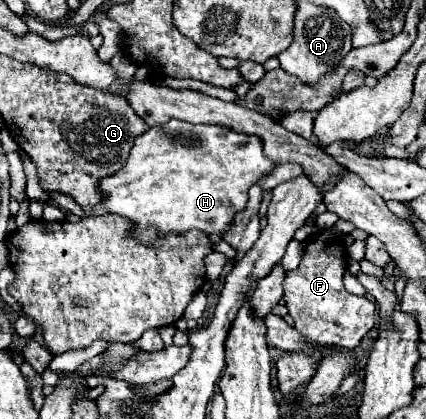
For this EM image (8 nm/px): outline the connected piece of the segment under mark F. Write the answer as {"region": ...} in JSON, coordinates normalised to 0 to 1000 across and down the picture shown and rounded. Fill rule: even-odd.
{"region":[[[746,549],[714,578],[714,606],[704,635],[671,649],[667,663],[667,721],[676,749],[690,759],[690,783],[709,792],[728,816],[751,826],[798,821],[803,831],[836,831],[845,811],[878,783],[883,730],[845,706],[817,702],[803,678],[812,649],[817,601],[803,563],[784,549]]]}

